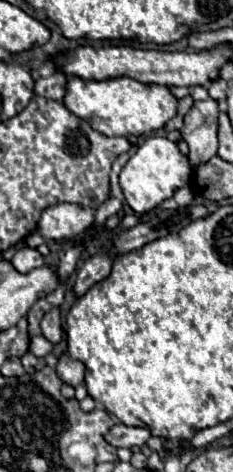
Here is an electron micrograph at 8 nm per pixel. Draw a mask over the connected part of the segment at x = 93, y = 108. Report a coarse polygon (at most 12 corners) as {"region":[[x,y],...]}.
{"region":[[68,78],[64,104],[104,136],[148,136],[178,114],[166,86]]}

